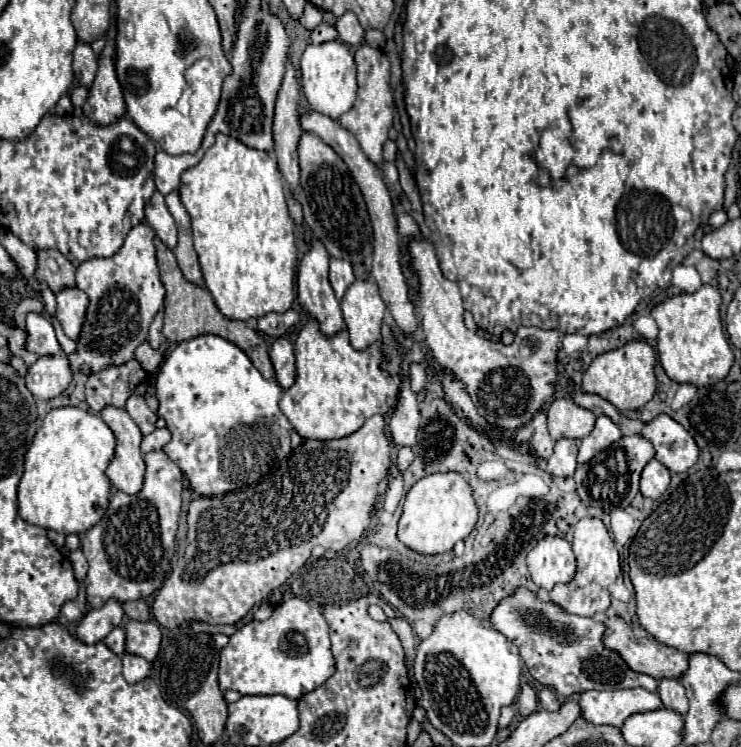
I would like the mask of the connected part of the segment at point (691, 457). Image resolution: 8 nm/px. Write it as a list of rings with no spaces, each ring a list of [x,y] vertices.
[[[664,413],[648,421],[640,435],[654,445],[656,459],[666,465],[672,473],[682,473],[698,461],[700,451],[692,435]]]

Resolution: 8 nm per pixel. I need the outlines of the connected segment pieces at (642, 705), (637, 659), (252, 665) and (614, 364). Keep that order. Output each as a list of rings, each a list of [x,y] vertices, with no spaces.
[[[642,687],[638,689],[614,689],[614,691],[584,691],[578,697],[580,715],[594,725],[614,725],[622,727],[622,723],[634,715],[644,711],[654,711],[664,707],[656,693],[650,693]]]
[[[610,617],[606,623],[606,633],[604,633],[604,645],[608,649],[614,649],[616,653],[622,655],[622,659],[630,665],[630,669],[634,669],[636,673],[644,673],[644,675],[650,675],[654,679],[680,679],[686,669],[688,669],[688,653],[684,651],[678,651],[674,647],[668,647],[668,645],[662,645],[658,643],[656,639],[650,639],[650,637],[636,637],[634,631],[626,625],[624,619],[620,617]]]
[[[292,597],[274,607],[266,621],[250,621],[230,637],[230,643],[220,651],[218,681],[222,691],[234,689],[240,695],[284,695],[298,701],[306,693],[320,687],[332,673],[334,659],[330,653],[328,623],[324,621],[320,607],[300,597]]]
[[[630,341],[620,349],[598,355],[590,363],[590,367],[584,373],[582,391],[600,395],[602,399],[610,401],[620,413],[638,411],[654,397],[654,391],[656,391],[654,363],[656,363],[654,349],[646,341]]]

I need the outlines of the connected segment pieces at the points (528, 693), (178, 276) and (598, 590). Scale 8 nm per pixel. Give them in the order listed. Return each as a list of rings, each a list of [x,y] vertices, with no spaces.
[[[522,687],[518,697],[518,713],[534,713],[536,711],[536,693],[532,687]]]
[[[154,239],[154,245],[156,245],[156,257],[158,257],[158,267],[160,267],[160,277],[162,277],[162,283],[166,287],[166,299],[164,299],[164,337],[172,343],[180,343],[180,341],[188,341],[192,337],[198,337],[198,335],[204,335],[204,333],[212,333],[212,335],[218,335],[218,337],[224,337],[228,339],[230,343],[238,345],[248,357],[250,361],[254,363],[254,367],[266,377],[266,379],[274,379],[274,367],[272,367],[272,361],[268,357],[268,345],[264,341],[264,337],[248,327],[244,321],[234,321],[234,319],[228,319],[220,313],[220,309],[214,305],[214,299],[210,295],[208,289],[204,287],[198,287],[190,281],[184,279],[178,263],[176,263],[176,257],[174,253],[160,241],[160,239]]]
[[[586,517],[578,521],[576,531],[574,531],[572,549],[576,555],[576,575],[566,585],[554,585],[554,589],[550,591],[550,601],[560,603],[562,609],[566,609],[568,613],[592,617],[610,607],[608,587],[616,581],[616,577],[622,571],[620,561],[618,561],[618,551],[614,547],[614,541],[606,525],[596,517]]]

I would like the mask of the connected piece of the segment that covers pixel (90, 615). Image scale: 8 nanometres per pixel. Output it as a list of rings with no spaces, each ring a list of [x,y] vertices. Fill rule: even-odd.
[[[108,601],[104,607],[100,609],[92,609],[88,611],[82,621],[78,623],[76,627],[76,637],[78,641],[86,643],[86,645],[92,645],[92,643],[98,643],[98,641],[104,641],[106,635],[120,625],[124,617],[124,611],[122,611],[122,605],[118,601]]]

